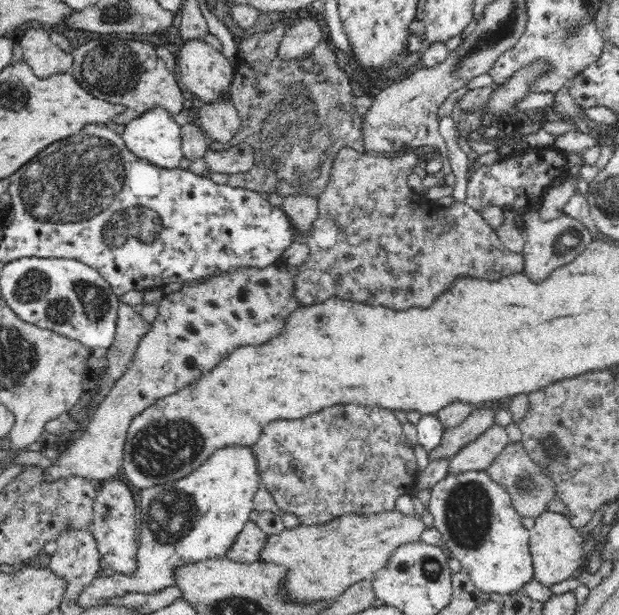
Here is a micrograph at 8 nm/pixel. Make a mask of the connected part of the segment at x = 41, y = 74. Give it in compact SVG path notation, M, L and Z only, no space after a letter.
M29 24L18 37L24 61L31 66L33 74L39 79L67 74L72 67L72 55L53 44L49 33L50 30L43 25Z

